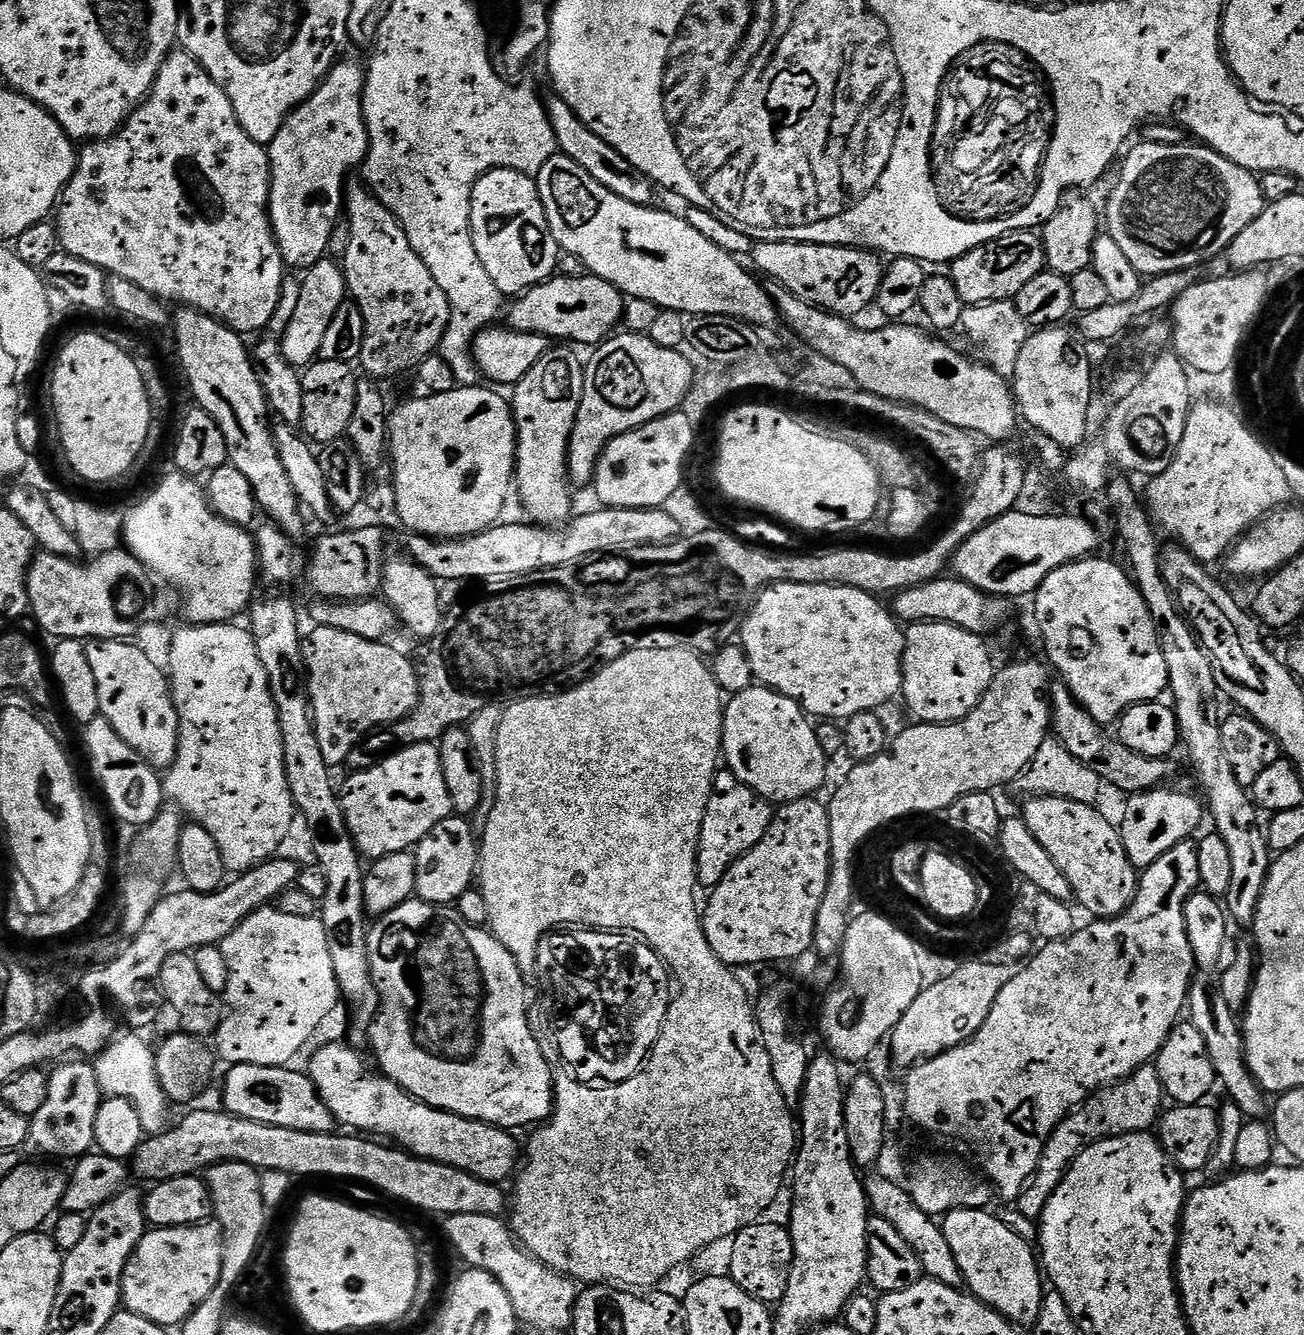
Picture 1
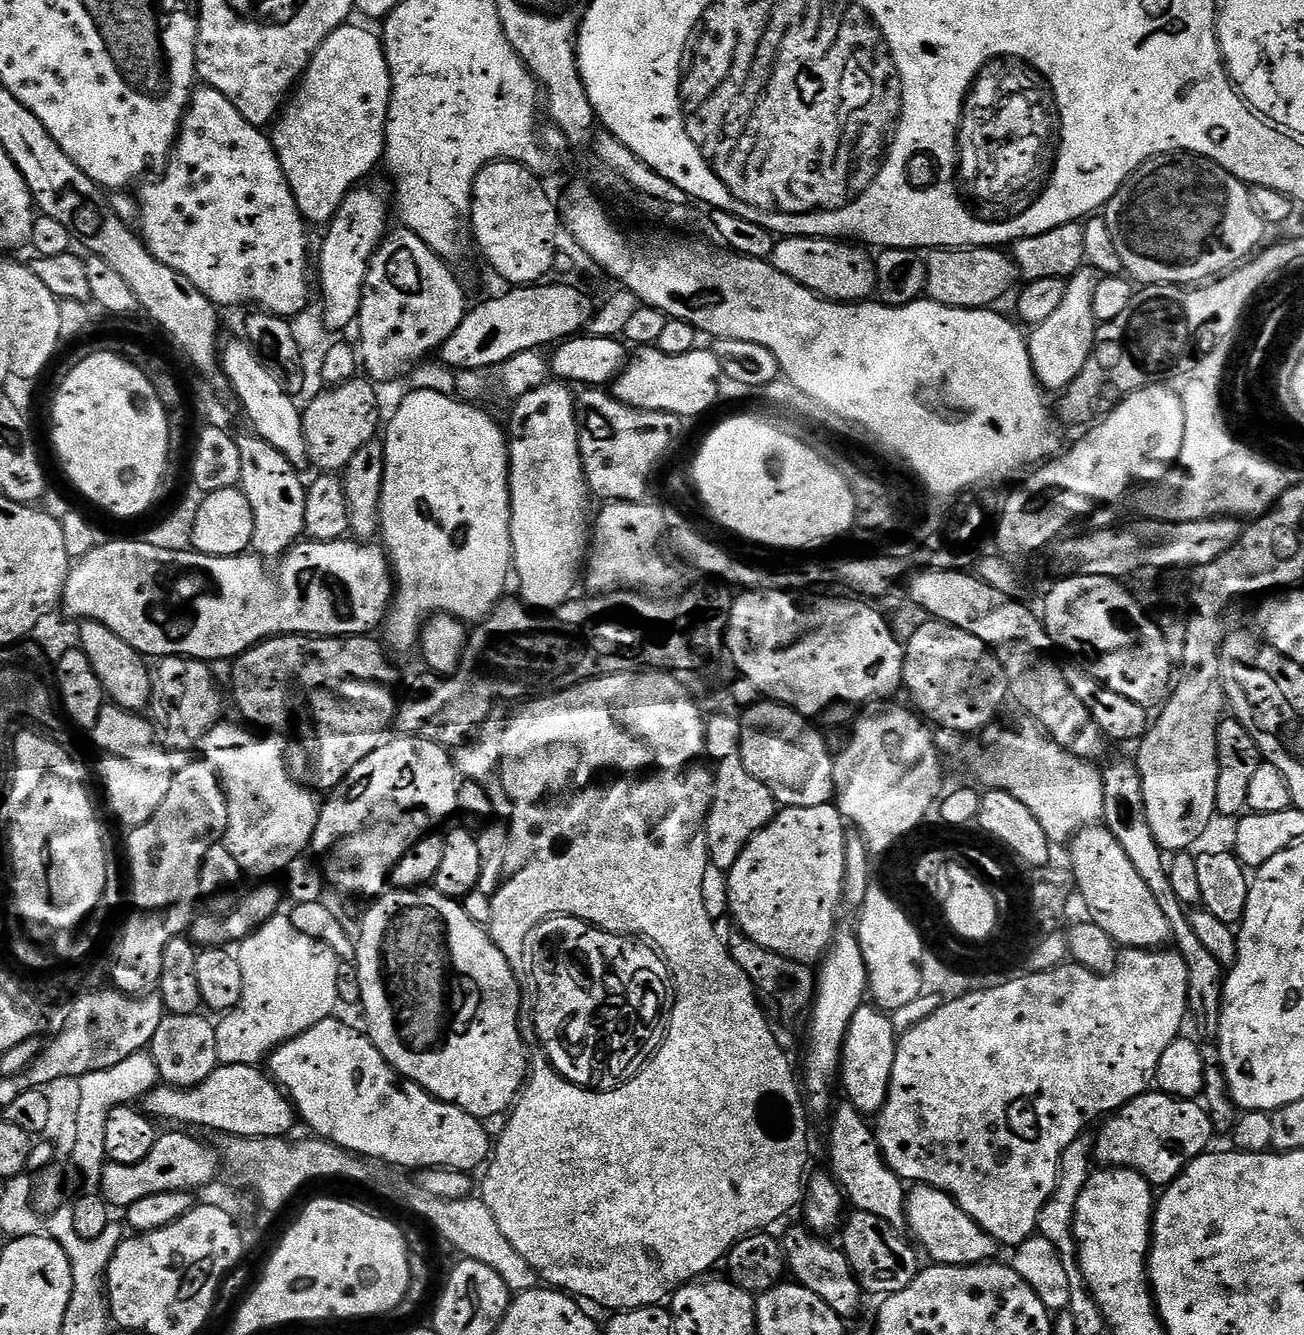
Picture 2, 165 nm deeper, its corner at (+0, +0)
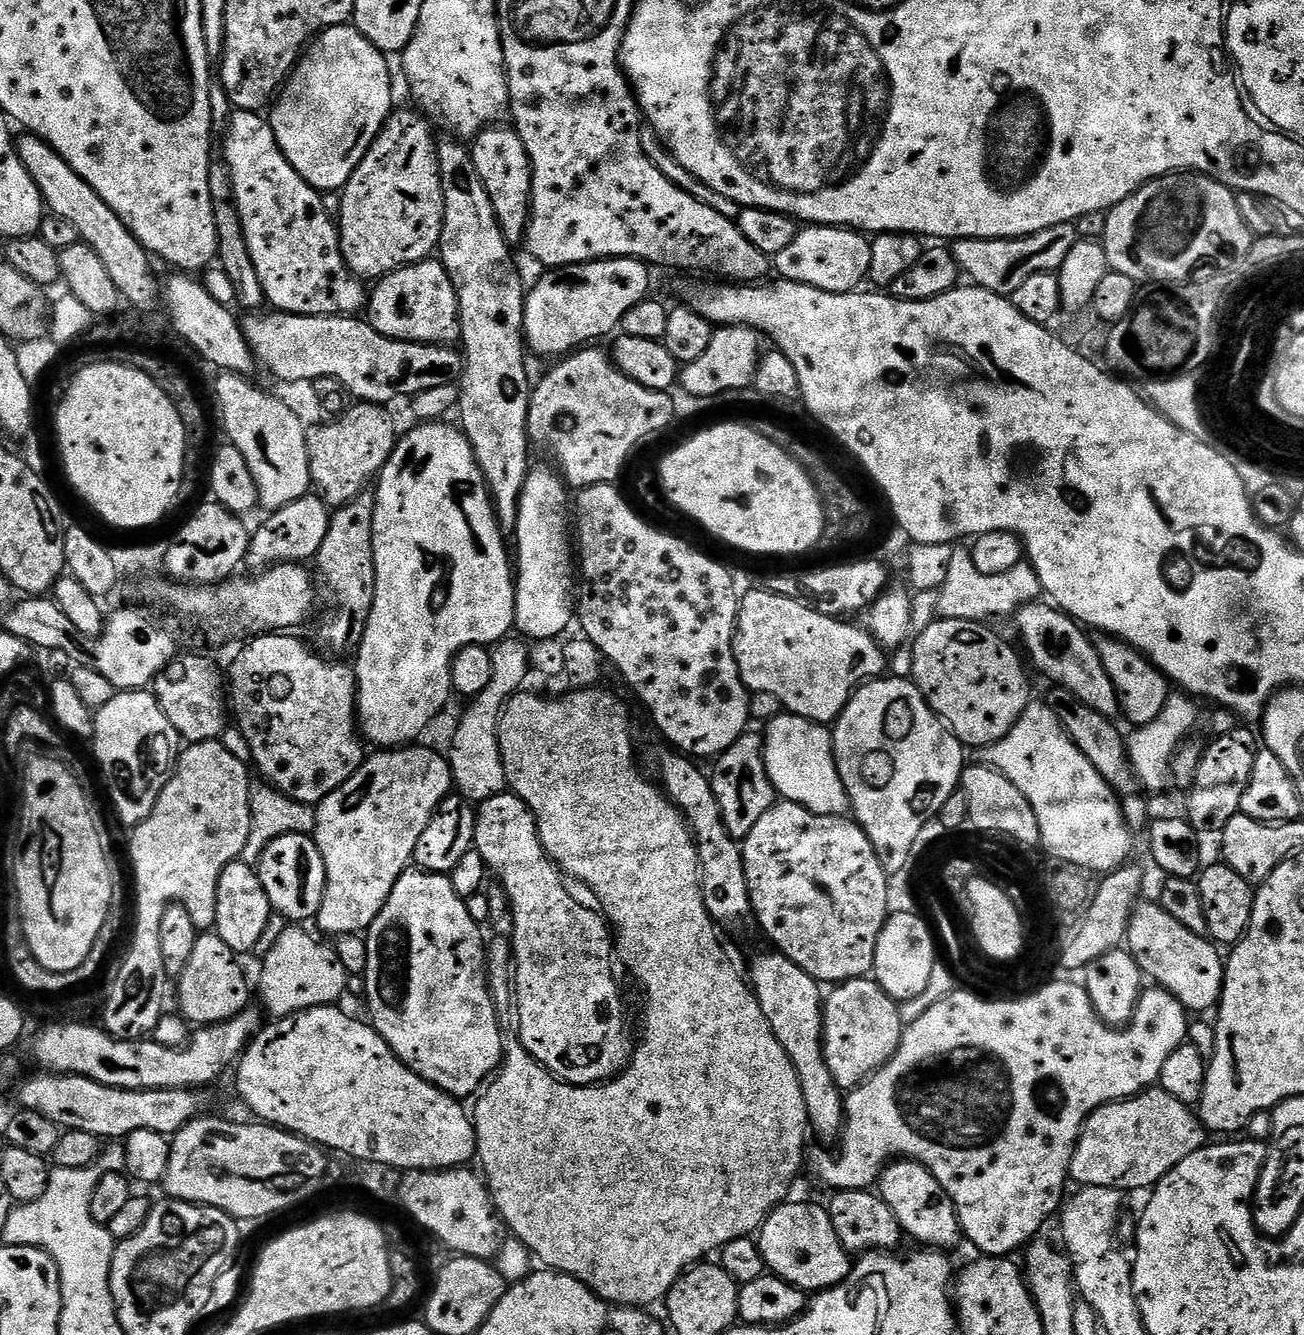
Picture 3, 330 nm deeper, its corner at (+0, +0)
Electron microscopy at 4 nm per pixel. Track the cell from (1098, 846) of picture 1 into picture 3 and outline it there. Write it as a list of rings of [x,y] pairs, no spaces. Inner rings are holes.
[[[1140,902],[1133,907],[1128,917],[1128,935],[1126,937],[1127,951],[1138,962],[1140,971],[1153,985],[1165,988],[1189,1013],[1204,1012],[1207,1008],[1215,1009],[1220,1003],[1220,991],[1224,989],[1225,957],[1220,957],[1221,949],[1211,939],[1194,934],[1182,926],[1175,918],[1170,918],[1159,903],[1144,904]]]

